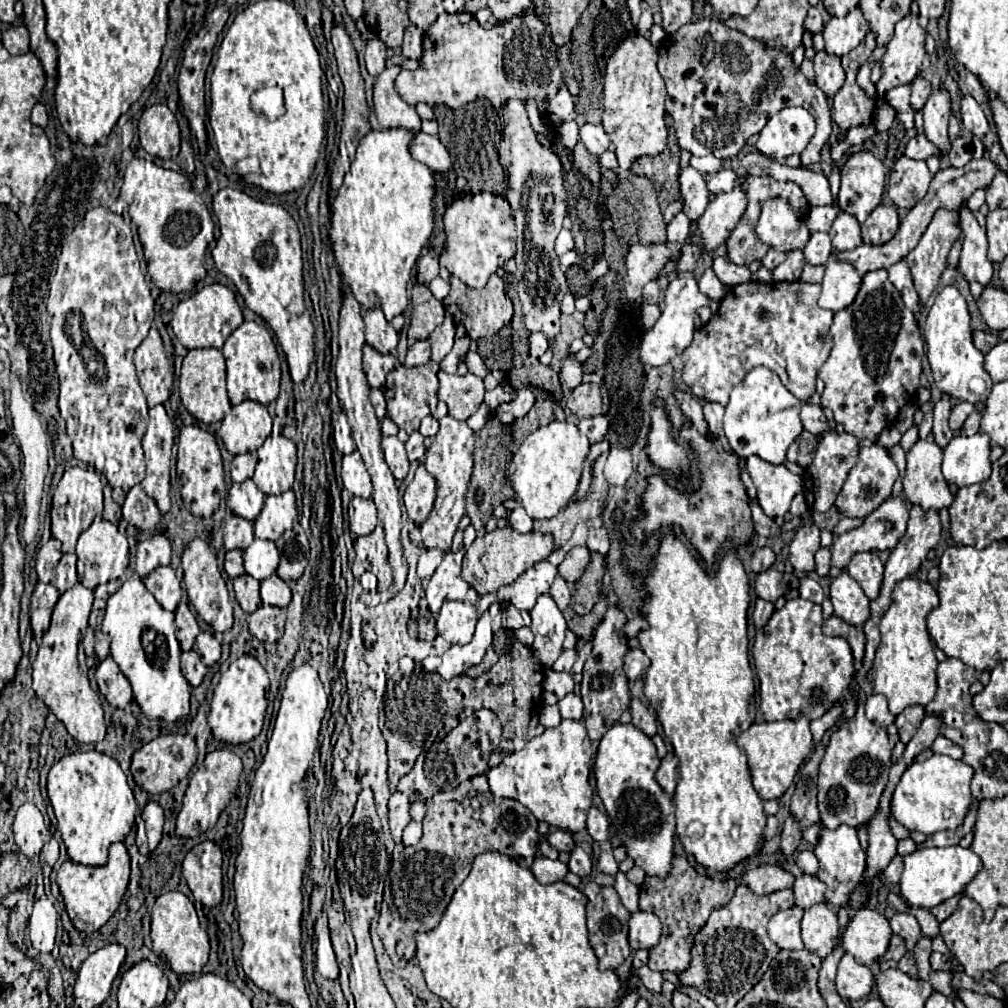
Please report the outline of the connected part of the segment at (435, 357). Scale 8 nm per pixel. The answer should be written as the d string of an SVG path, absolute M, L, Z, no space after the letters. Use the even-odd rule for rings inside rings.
M446 315L446 321L428 337L428 341L432 345L432 357L430 357L430 361L440 363L450 353L450 349L454 345L454 331L456 331L456 325Z

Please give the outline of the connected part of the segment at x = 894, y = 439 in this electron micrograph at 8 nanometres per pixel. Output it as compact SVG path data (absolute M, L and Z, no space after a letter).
M888 427L888 429L884 429L882 433L880 433L880 437L878 437L878 443L880 445L884 445L886 449L890 449L892 445L896 445L898 441L900 441L900 431L896 429L896 427Z

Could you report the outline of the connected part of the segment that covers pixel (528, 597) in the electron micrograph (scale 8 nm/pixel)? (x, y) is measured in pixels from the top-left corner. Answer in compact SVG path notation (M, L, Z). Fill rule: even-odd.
M550 561L534 563L512 583L510 603L520 611L522 609L530 611L534 607L536 599L550 591L550 585L556 575L558 575L558 571Z

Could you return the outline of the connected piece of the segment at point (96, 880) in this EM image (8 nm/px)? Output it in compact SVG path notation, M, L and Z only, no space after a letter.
M112 843L108 863L102 867L86 867L74 861L66 861L58 871L58 885L60 893L66 903L66 911L70 915L70 921L78 931L98 931L118 909L126 887L128 887L128 875L130 875L130 855L124 847L124 843Z

